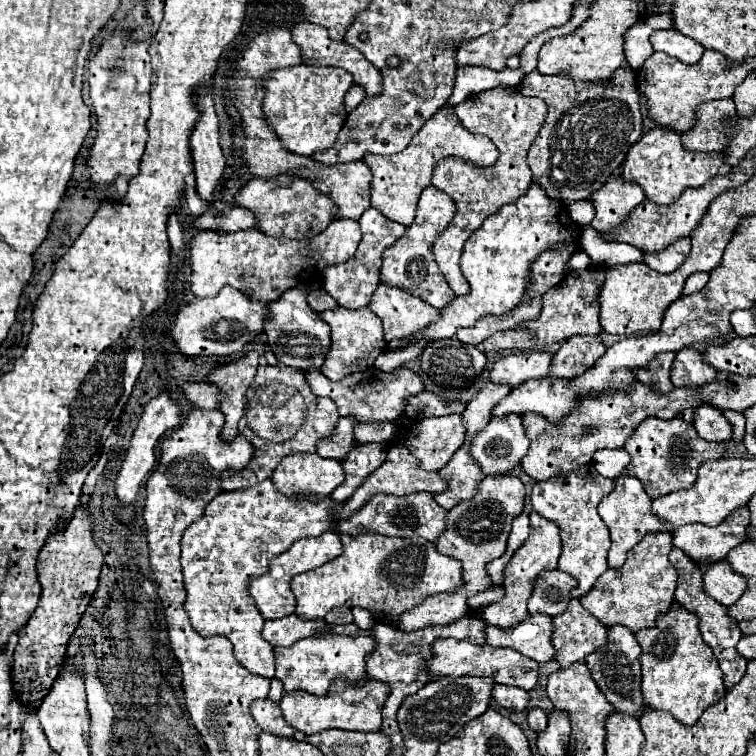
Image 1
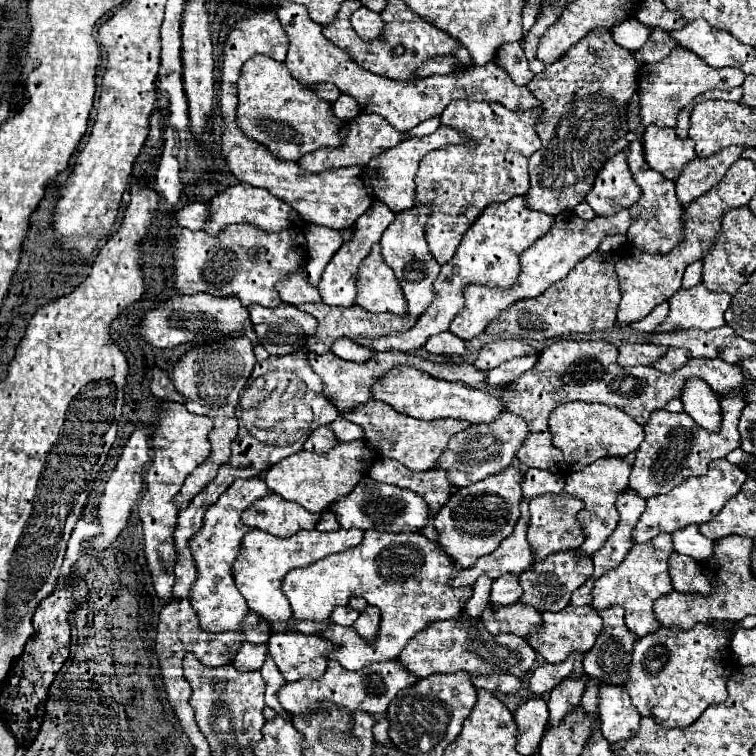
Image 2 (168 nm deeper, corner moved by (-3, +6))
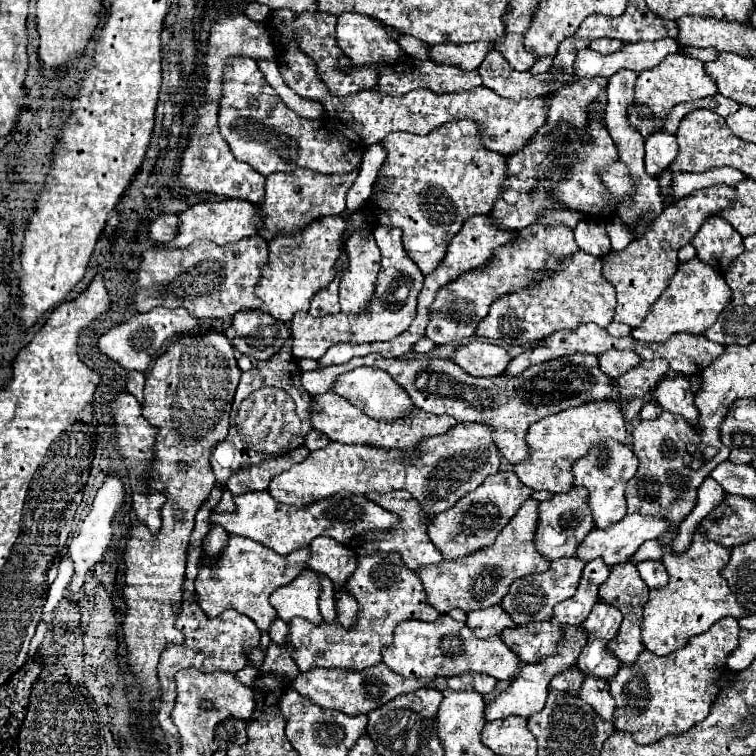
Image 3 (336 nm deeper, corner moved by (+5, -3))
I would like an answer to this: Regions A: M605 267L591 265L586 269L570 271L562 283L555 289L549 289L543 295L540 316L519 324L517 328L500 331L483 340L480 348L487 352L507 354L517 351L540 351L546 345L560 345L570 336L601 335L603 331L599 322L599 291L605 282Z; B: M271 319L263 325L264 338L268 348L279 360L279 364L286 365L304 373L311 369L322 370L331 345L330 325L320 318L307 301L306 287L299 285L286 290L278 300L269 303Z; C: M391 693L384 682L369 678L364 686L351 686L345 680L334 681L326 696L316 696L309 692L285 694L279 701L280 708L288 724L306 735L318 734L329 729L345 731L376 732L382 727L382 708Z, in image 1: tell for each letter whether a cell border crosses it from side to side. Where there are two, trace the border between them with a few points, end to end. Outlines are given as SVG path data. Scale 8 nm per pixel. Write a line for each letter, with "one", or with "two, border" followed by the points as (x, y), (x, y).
A: one
B: one
C: one

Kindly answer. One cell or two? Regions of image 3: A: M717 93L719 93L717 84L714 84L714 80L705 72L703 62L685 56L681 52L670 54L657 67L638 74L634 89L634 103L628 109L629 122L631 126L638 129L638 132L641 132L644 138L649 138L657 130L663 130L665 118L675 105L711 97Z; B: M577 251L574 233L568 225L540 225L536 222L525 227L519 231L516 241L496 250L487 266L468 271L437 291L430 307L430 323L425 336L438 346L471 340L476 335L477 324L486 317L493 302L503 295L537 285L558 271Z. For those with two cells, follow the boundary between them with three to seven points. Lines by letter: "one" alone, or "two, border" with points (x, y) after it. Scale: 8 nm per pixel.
A: one
B: one

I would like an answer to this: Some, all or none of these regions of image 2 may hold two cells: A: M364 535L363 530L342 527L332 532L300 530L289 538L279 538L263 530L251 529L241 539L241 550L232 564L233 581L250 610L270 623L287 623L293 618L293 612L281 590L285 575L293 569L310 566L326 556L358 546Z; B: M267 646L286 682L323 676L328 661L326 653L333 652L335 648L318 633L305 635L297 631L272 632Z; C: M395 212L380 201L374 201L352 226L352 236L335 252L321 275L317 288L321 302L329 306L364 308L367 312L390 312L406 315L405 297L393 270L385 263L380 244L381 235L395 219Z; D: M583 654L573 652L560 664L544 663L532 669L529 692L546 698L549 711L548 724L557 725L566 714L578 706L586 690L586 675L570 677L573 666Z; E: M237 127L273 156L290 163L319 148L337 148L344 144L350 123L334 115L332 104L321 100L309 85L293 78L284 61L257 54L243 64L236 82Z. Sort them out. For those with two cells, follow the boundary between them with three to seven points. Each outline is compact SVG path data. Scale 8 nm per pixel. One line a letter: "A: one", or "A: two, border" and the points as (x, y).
A: one
B: one
C: two, border (379, 242), (377, 241), (359, 262), (356, 274), (355, 305)
D: two, border (569, 677), (565, 677), (546, 698)
E: one

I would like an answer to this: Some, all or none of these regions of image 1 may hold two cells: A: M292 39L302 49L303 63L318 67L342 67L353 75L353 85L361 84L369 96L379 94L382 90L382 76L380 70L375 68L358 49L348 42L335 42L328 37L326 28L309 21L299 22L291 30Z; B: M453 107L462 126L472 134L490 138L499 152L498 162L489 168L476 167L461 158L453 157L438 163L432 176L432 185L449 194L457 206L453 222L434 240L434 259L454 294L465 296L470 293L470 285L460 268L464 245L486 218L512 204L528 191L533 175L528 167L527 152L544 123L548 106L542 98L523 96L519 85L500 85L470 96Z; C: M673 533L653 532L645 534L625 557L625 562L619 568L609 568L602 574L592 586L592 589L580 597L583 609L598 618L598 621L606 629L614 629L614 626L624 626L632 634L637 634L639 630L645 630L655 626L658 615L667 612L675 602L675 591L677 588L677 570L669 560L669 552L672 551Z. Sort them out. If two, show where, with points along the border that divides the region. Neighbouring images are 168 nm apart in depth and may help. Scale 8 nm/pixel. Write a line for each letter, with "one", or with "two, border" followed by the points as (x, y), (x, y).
A: one
B: one
C: one

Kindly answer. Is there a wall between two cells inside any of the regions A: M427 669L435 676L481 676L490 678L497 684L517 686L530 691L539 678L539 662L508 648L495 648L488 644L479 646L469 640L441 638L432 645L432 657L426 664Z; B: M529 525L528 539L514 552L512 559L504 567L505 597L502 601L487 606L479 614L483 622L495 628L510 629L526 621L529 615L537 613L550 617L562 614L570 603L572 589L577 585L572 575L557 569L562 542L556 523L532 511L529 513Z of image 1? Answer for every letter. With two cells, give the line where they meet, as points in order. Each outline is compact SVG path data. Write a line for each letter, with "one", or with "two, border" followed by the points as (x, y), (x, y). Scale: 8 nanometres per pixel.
A: one
B: two, border (556, 568), (543, 571), (535, 579), (533, 591), (526, 604), (529, 614)

